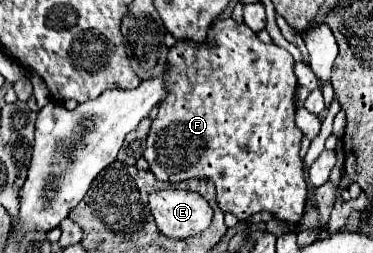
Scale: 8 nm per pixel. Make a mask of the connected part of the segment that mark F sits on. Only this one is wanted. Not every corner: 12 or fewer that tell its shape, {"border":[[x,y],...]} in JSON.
{"border":[[235,19],[169,49],[143,157],[297,227],[295,59]]}

